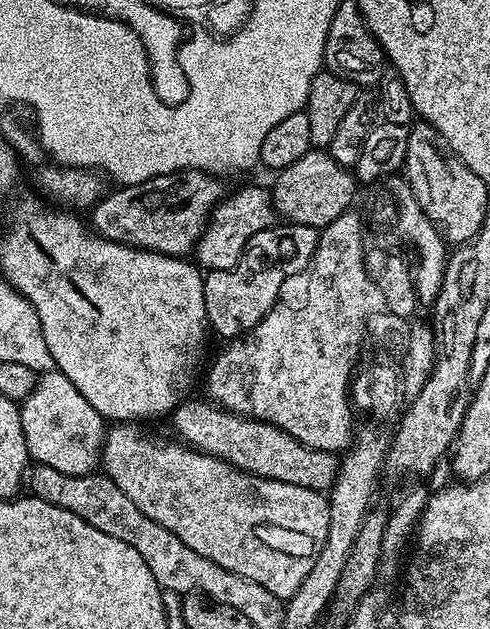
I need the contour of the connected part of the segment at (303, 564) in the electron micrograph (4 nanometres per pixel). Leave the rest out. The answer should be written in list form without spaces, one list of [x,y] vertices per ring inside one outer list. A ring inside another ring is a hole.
[[[120,421],[107,428],[102,448],[103,474],[112,479],[114,485],[118,485],[118,489],[122,489],[122,493],[126,493],[126,497],[130,497],[130,501],[134,501],[134,505],[138,505],[138,509],[142,509],[142,513],[146,513],[146,517],[150,517],[154,521],[158,521],[158,525],[170,529],[170,533],[174,533],[174,537],[178,537],[178,541],[182,541],[182,545],[190,545],[190,549],[194,549],[194,553],[202,553],[202,557],[214,561],[214,565],[222,565],[222,569],[230,569],[230,573],[238,573],[238,577],[258,581],[258,585],[262,585],[262,589],[270,589],[270,593],[274,593],[282,600],[287,601],[291,595],[298,593],[298,585],[302,585],[306,573],[310,573],[310,569],[314,569],[314,561],[318,561],[318,553],[326,541],[326,529],[330,529],[328,495],[314,489],[306,489],[302,485],[290,485],[286,481],[274,481],[257,475],[247,475],[244,471],[229,466],[218,457],[207,455],[204,451],[197,451],[196,448],[189,447],[180,441],[163,443],[162,440],[155,439],[152,435],[143,435],[136,427],[139,426],[128,421]]]

